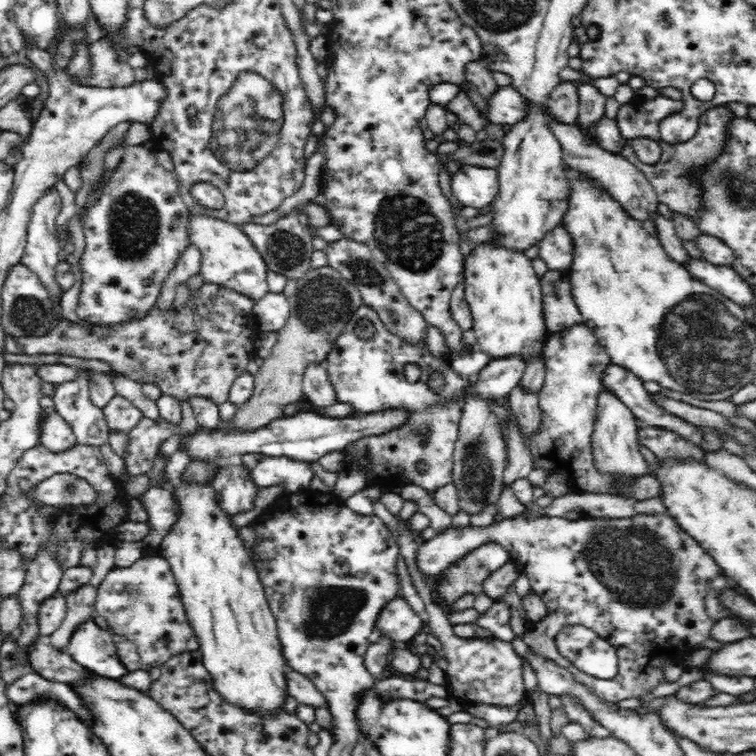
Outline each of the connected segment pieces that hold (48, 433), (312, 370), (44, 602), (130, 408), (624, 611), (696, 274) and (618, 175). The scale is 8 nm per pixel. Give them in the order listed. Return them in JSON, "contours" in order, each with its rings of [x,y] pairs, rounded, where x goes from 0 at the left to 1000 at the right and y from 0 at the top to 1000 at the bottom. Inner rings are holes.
{"contours":[[[[54,540],[49,570],[52,585],[73,597],[86,594],[102,583],[90,557],[71,540]]],[[[407,478],[399,493],[398,512],[413,536],[429,537],[444,532],[430,478]]],[[[77,778],[70,784],[52,794],[48,824],[57,841],[66,841],[82,825],[89,811],[89,796],[82,779]]],[[[153,522],[135,540],[138,558],[142,573],[146,574],[171,574],[172,569],[189,549],[185,541],[177,538],[169,528],[160,522]]],[[[694,668],[693,675],[677,680],[677,683],[659,683],[655,688],[651,688],[648,693],[624,693],[624,690],[616,693],[616,696],[598,696],[594,693],[587,704],[582,704],[566,716],[556,716],[553,713],[552,722],[548,726],[546,737],[541,739],[540,749],[545,749],[545,754],[550,761],[556,761],[557,770],[569,771],[589,750],[595,749],[601,741],[614,735],[620,728],[638,722],[640,720],[657,721],[665,725],[665,728],[676,738],[688,758],[693,759],[698,765],[702,780],[709,784],[722,803],[722,812],[714,821],[709,821],[700,827],[701,841],[693,841],[693,849],[706,854],[709,861],[714,860],[714,864],[720,864],[722,869],[730,869],[733,874],[742,876],[745,882],[757,893],[759,902],[769,905],[775,913],[799,931],[813,931],[820,926],[831,926],[831,923],[851,923],[862,918],[868,910],[873,910],[876,905],[884,902],[881,897],[881,884],[884,881],[902,881],[909,884],[907,868],[913,868],[915,862],[922,858],[929,858],[929,854],[934,852],[934,847],[942,844],[947,823],[952,823],[956,817],[968,816],[971,813],[971,806],[968,802],[960,800],[955,796],[952,788],[960,780],[967,780],[968,775],[974,775],[974,769],[966,762],[962,762],[947,745],[947,741],[937,733],[937,729],[931,724],[926,724],[925,718],[901,701],[901,697],[886,684],[881,676],[843,676],[841,680],[827,681],[825,684],[799,684],[798,681],[780,681],[770,680],[765,683],[762,688],[751,688],[746,681],[730,681],[718,677],[708,668]],[[755,828],[772,828],[775,832],[783,835],[786,840],[794,843],[794,845],[802,848],[804,853],[810,854],[816,868],[816,888],[810,897],[794,897],[778,889],[770,888],[759,878],[753,878],[742,870],[741,857],[737,848],[738,841]]],[[[913,337],[897,348],[913,361],[918,372],[935,376],[983,405],[996,405],[991,378],[966,351],[947,349]]],[[[734,163],[734,176],[741,184],[745,196],[746,213],[751,221],[765,229],[772,229],[794,241],[798,251],[813,265],[825,280],[845,292],[858,290],[858,283],[868,279],[870,265],[858,238],[843,221],[839,221],[828,209],[821,205],[812,205],[796,198],[792,193],[776,193],[770,185],[767,173],[761,168]]]]}

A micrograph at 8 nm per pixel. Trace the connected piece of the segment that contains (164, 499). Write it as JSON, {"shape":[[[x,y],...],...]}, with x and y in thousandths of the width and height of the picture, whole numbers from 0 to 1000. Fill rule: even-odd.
{"shape":[[[198,640],[179,660],[196,681],[192,690],[196,706],[188,712],[188,717],[209,724],[233,688],[228,656],[222,653],[222,648]]]}

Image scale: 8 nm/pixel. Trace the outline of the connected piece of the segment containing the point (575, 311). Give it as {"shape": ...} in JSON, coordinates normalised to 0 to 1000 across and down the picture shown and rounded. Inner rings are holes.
{"shape":[[[754,354],[725,356],[714,365],[717,418],[722,433],[735,439],[771,423],[754,373]]]}

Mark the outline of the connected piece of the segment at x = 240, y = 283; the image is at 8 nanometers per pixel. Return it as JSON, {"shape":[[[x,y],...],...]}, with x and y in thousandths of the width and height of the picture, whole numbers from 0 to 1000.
{"shape":[[[257,284],[251,306],[254,321],[267,329],[265,361],[272,373],[296,378],[308,388],[321,389],[336,401],[357,386],[352,369],[356,354],[348,336],[339,329],[336,321],[316,298]]]}

